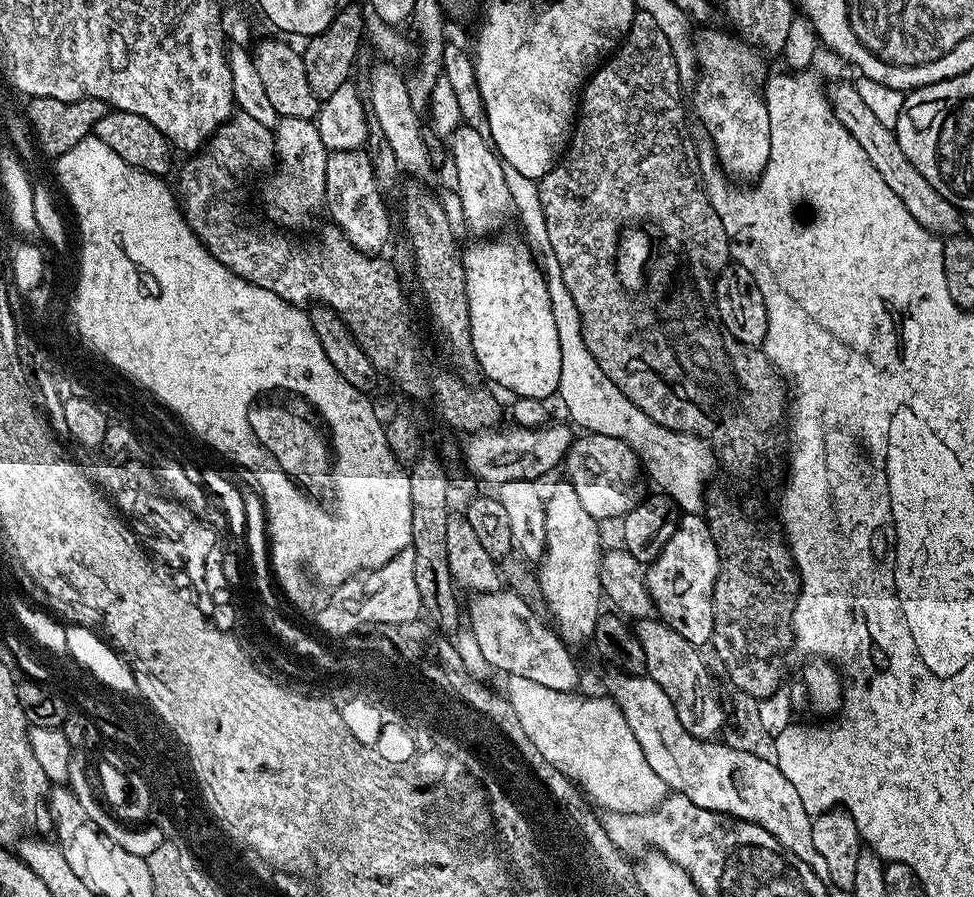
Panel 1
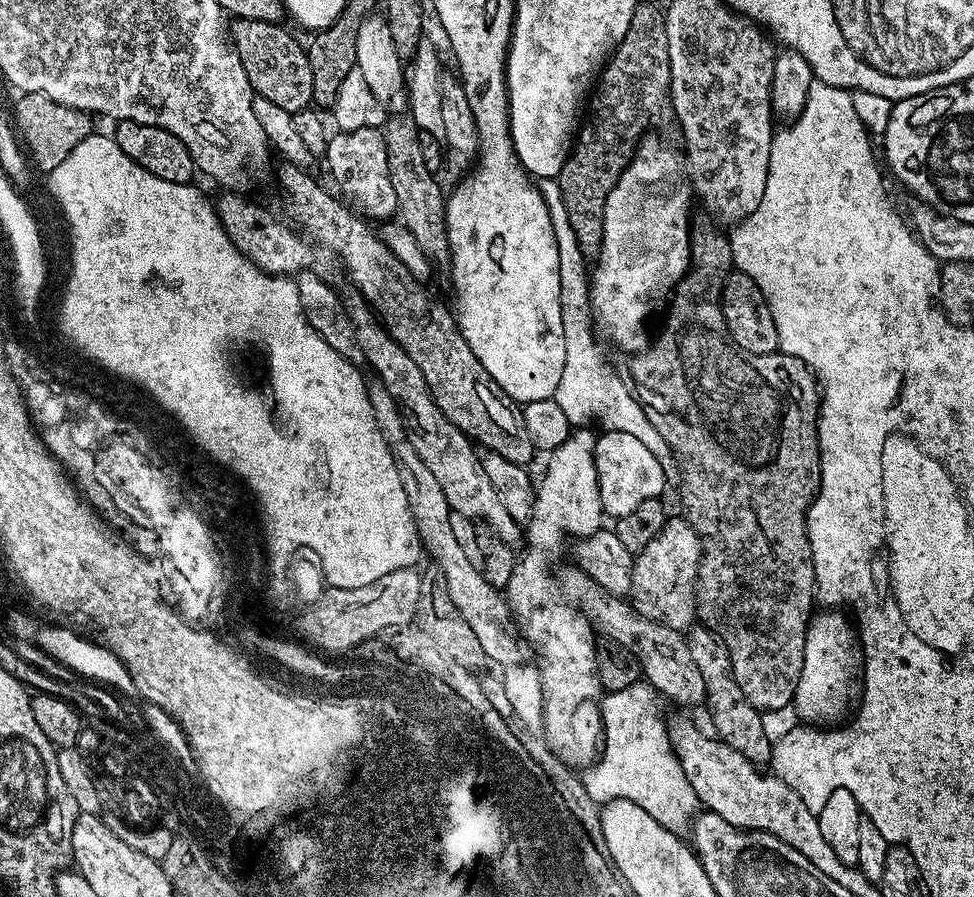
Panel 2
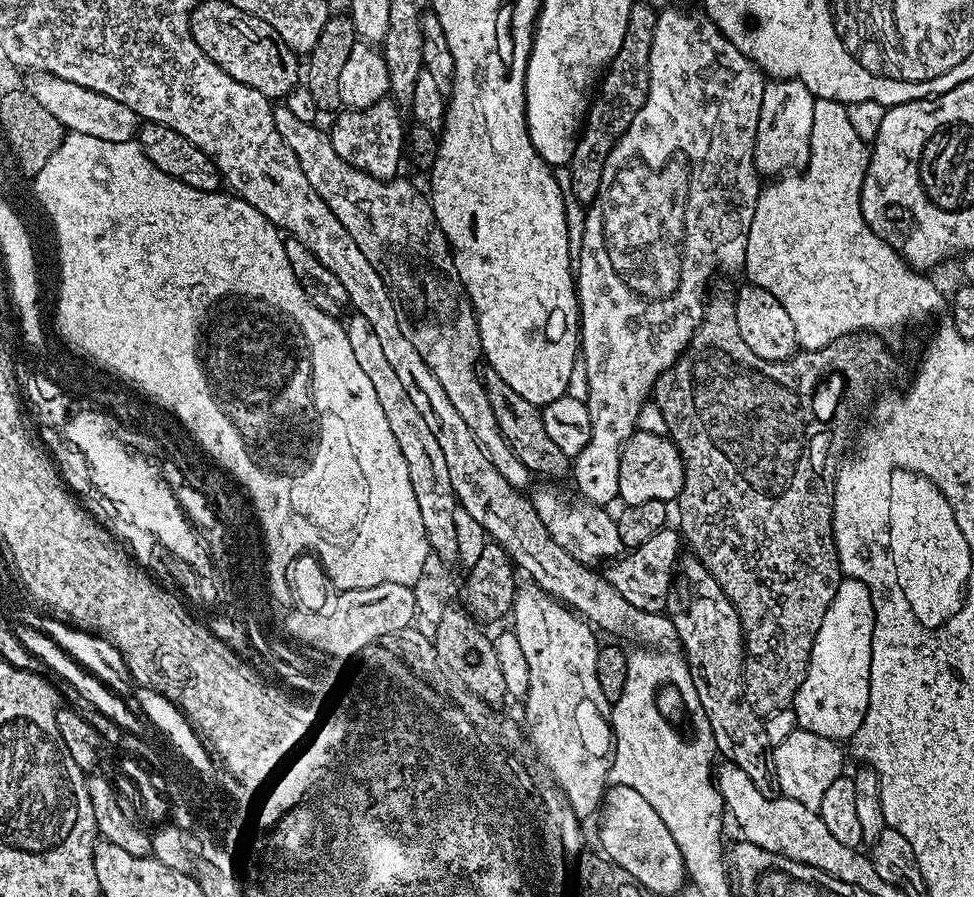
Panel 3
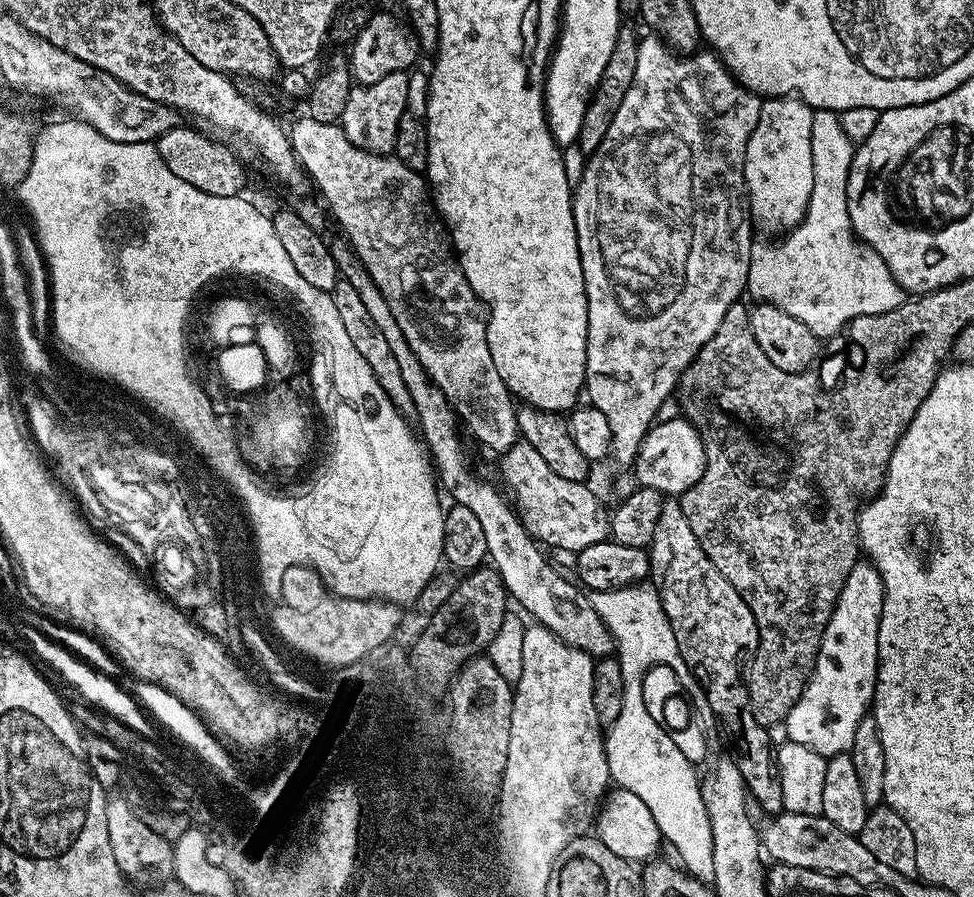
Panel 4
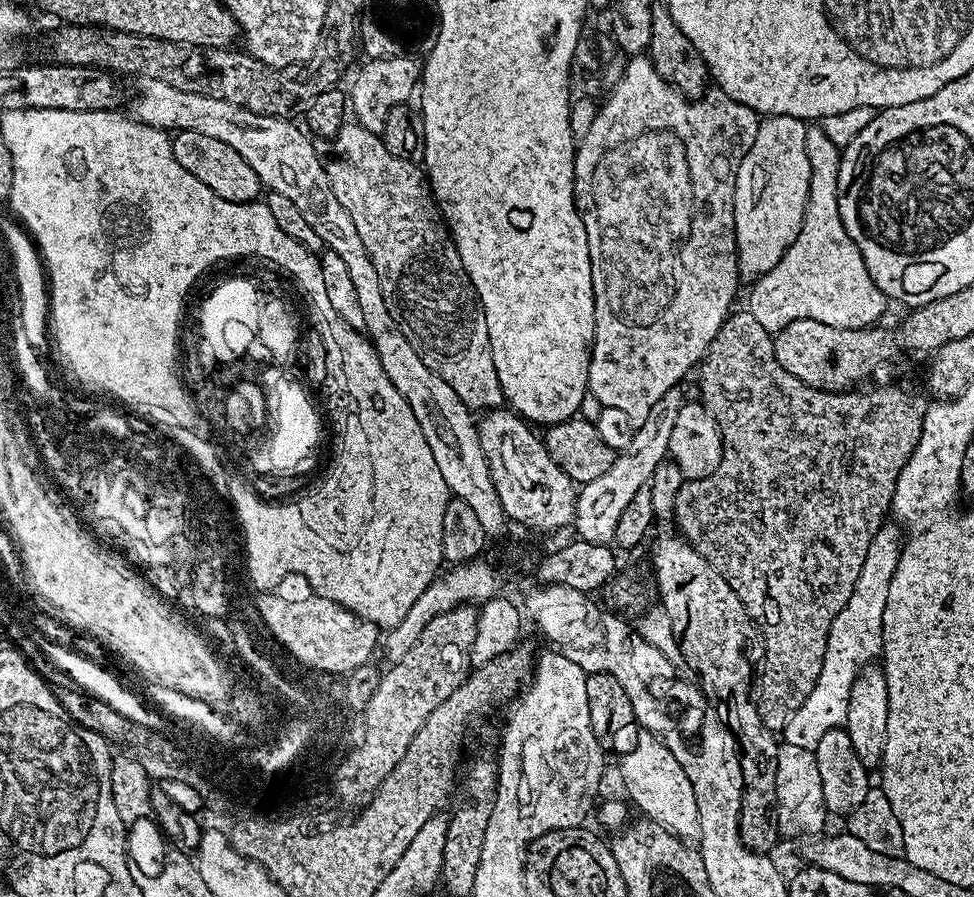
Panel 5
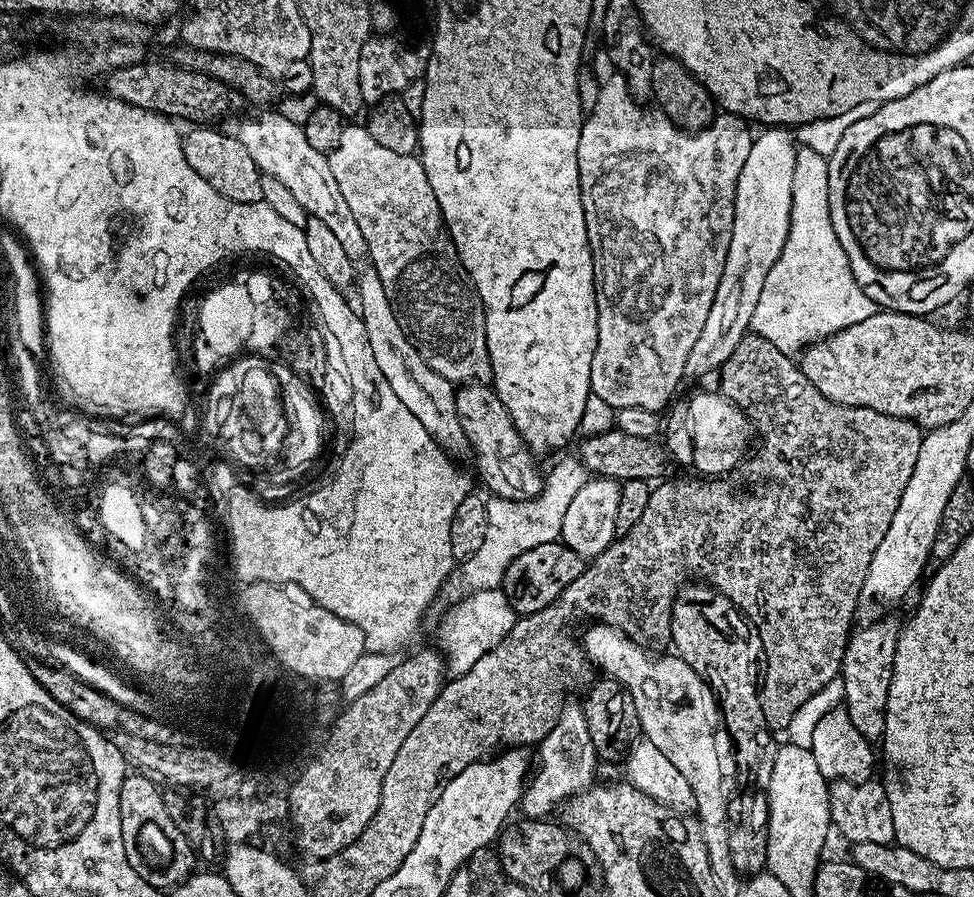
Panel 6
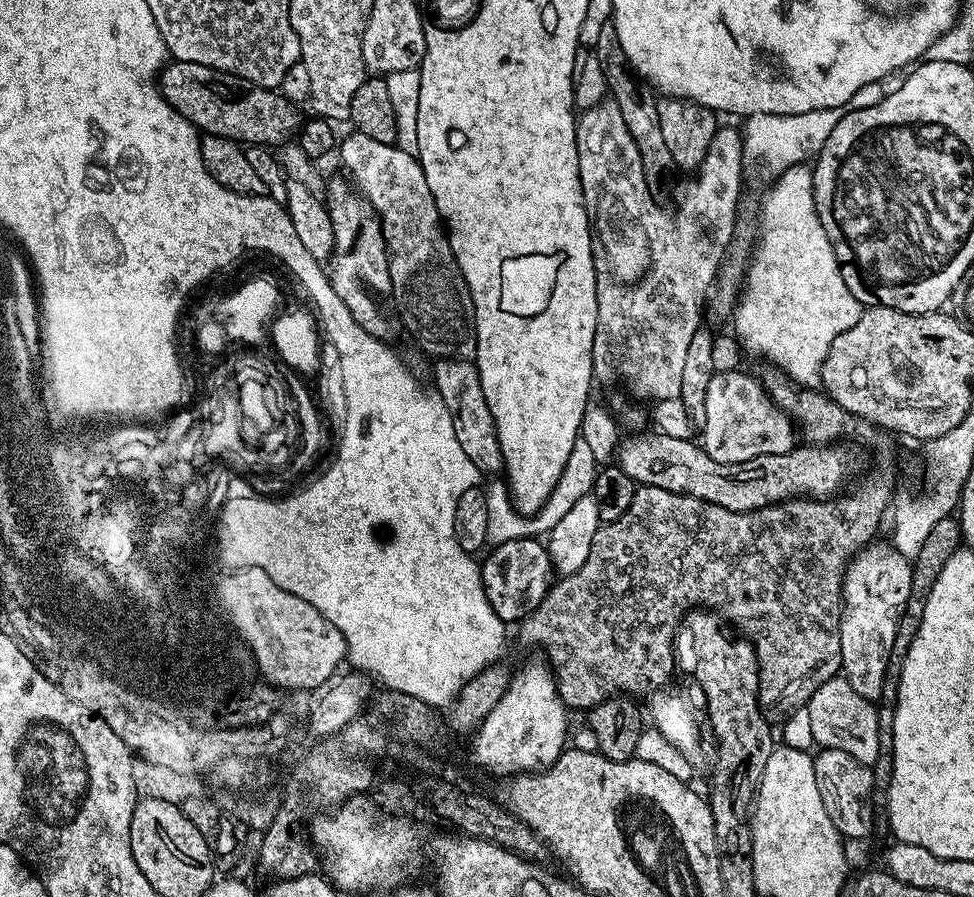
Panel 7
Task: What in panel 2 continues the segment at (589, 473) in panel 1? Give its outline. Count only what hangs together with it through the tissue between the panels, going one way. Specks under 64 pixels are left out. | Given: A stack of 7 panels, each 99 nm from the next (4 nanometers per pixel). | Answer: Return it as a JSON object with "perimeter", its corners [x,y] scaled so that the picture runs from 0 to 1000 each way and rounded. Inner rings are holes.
{"perimeter":[[[621,480],[612,496],[612,527],[616,538],[616,554],[620,570],[625,576],[636,577],[647,573],[661,557],[681,554],[683,514],[675,511],[659,495],[656,488],[648,484]]]}

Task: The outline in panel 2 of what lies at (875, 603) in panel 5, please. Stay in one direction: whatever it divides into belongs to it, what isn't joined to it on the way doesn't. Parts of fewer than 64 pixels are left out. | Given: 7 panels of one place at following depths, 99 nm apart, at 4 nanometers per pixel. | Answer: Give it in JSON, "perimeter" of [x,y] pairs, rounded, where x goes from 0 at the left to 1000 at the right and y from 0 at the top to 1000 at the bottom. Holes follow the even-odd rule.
{"perimeter":[[[846,680],[830,697],[823,751],[815,790],[830,809],[858,809],[872,802],[885,770],[885,713],[881,700],[862,680]]]}

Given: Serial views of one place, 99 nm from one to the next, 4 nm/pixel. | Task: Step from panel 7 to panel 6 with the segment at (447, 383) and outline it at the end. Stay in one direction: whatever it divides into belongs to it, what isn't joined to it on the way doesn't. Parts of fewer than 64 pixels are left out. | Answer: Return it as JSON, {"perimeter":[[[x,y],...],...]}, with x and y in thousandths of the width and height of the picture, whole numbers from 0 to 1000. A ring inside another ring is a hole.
{"perimeter":[[[497,426],[471,429],[468,433],[468,456],[470,470],[474,470],[484,507],[489,507],[493,535],[502,544],[501,548],[506,553],[522,556],[548,556],[559,543],[556,522],[554,526],[550,518],[551,509],[536,488],[536,484],[532,484],[508,433]]]}

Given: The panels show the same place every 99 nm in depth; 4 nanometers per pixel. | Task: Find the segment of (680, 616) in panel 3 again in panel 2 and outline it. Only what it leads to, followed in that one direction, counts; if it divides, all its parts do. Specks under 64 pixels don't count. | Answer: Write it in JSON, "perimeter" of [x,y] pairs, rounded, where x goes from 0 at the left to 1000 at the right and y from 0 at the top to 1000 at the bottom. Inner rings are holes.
{"perimeter":[[[711,699],[705,706],[704,712],[708,720],[708,730],[713,734],[713,738],[717,738],[717,748],[721,750],[723,785],[731,797],[731,807],[735,810],[734,819],[754,836],[758,836],[758,841],[762,841],[762,845],[766,845],[770,851],[777,854],[787,853],[793,846],[794,826],[789,825],[789,816],[784,813],[785,799],[777,794],[774,787],[770,787],[762,769],[758,769],[758,760],[754,760],[749,729],[745,725],[743,715],[732,701],[730,705],[727,700],[719,699]]]}

